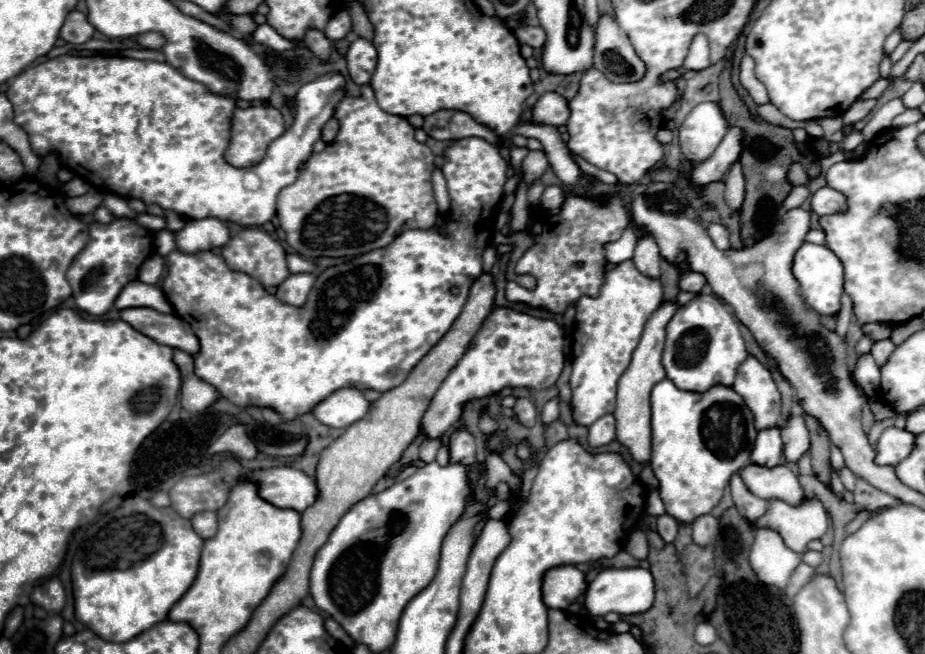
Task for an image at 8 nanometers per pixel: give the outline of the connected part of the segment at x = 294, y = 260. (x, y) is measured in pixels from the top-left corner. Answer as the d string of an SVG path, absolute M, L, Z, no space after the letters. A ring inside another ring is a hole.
M296 253L288 255L288 267L290 267L290 273L316 273L316 263Z

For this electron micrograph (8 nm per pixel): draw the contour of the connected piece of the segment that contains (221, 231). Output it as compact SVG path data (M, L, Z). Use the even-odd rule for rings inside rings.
M214 217L190 219L182 231L176 233L176 249L184 253L198 253L224 247L230 239L228 227Z

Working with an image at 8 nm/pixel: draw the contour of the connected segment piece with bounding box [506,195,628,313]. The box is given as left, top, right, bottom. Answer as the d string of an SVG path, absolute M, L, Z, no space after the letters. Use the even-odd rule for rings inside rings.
M566 195L566 203L560 213L542 215L542 223L548 225L548 231L536 237L536 245L530 247L522 259L516 263L516 273L530 273L536 279L534 291L518 285L516 281L508 281L506 297L514 303L528 303L532 307L546 307L552 313L564 313L568 305L574 305L580 295L596 295L600 289L600 279L604 279L604 243L614 241L622 235L628 225L626 209L622 207L622 199L608 199L608 205L600 205L598 201Z

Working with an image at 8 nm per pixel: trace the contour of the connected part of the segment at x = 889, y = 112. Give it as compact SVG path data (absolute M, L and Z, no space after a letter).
M892 99L892 101L888 101L888 103L884 103L884 105L872 115L872 119L864 125L864 129L862 129L864 139L870 141L870 139L874 139L878 133L890 129L890 127L892 127L892 119L894 119L896 115L900 115L904 109L906 109L906 107L902 105L902 99Z

